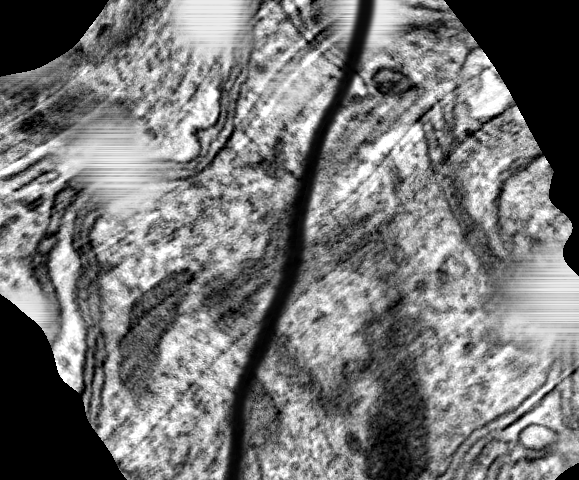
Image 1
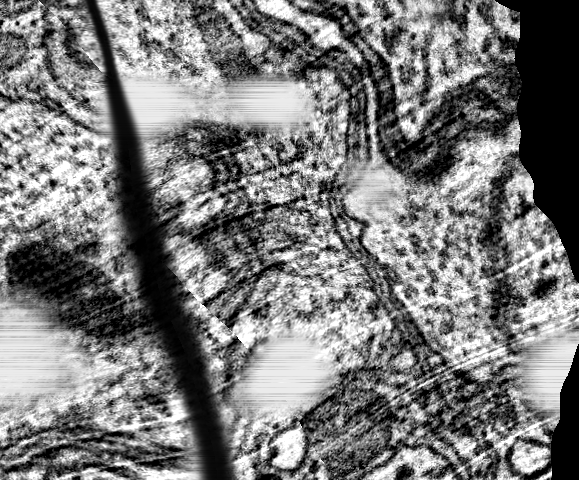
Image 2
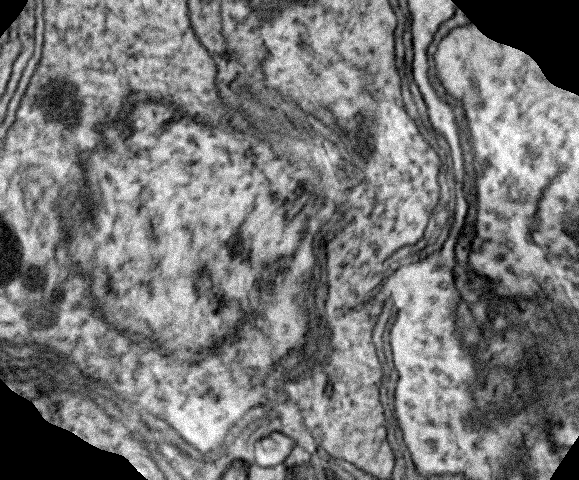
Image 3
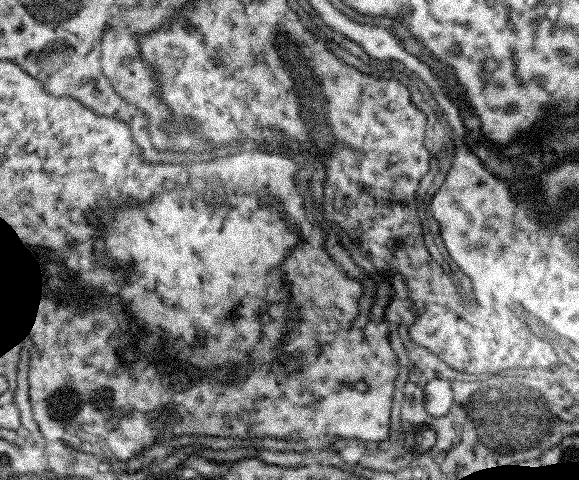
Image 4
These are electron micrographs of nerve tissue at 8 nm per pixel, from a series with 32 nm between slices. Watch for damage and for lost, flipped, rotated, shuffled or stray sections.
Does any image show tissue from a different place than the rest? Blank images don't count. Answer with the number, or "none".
none

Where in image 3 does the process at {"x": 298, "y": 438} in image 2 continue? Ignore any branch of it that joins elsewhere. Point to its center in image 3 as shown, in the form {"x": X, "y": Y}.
{"x": 273, "y": 451}

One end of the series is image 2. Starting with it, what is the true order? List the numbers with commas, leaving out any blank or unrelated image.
2, 1, 4, 3

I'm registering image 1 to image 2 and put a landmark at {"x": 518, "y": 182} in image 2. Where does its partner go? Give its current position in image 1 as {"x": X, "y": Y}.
{"x": 90, "y": 49}

